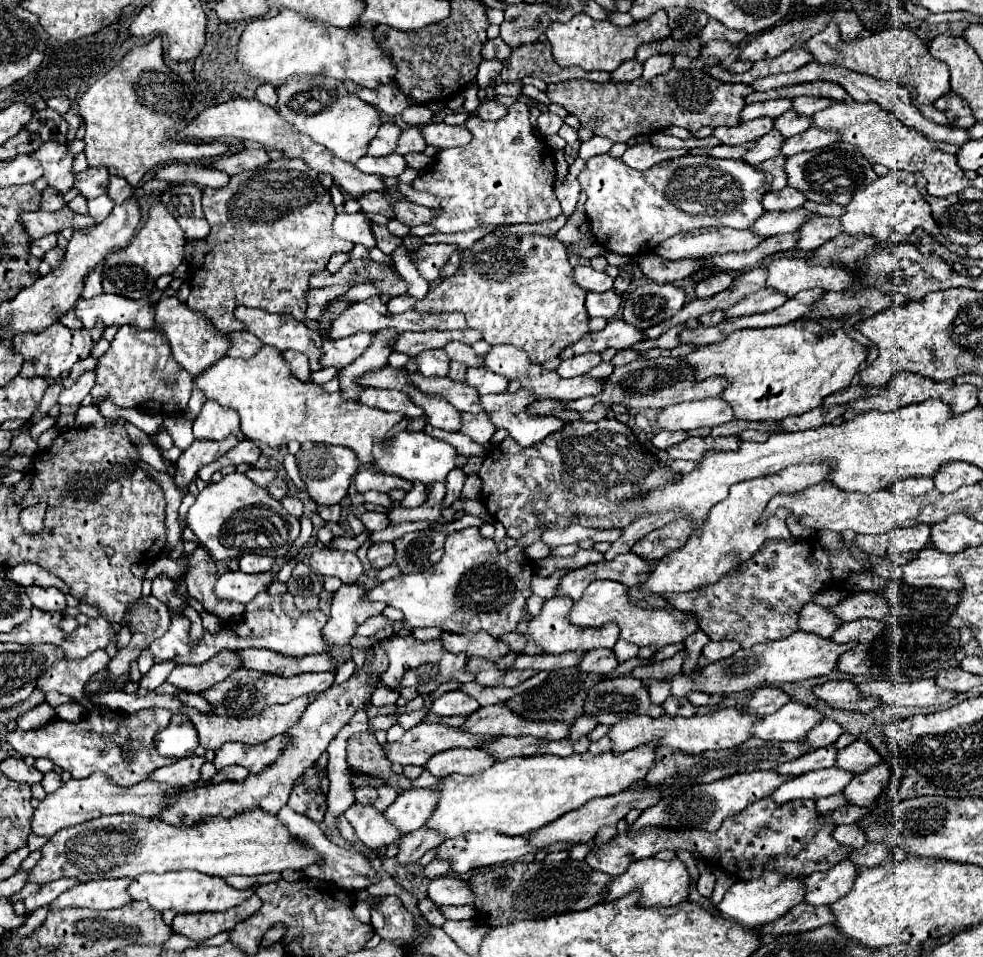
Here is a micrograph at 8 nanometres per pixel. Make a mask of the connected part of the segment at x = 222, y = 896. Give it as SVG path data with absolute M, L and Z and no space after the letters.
M163 872L163 874L139 874L127 888L127 894L135 902L147 902L151 908L163 912L173 910L175 914L195 914L195 912L225 912L245 898L249 898L253 890L235 890L225 884L223 878L213 878L201 872Z

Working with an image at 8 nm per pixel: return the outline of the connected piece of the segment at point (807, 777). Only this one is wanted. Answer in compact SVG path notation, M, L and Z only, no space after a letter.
M825 768L825 770L813 770L807 772L803 776L791 778L785 784L781 784L771 796L769 800L775 804L785 804L791 800L817 800L817 798L825 798L831 794L839 794L851 780L851 774L843 774L843 770L833 768Z

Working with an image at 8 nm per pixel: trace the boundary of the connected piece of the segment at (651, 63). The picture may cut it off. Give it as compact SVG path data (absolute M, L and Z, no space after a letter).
M657 54L653 58L649 58L645 64L643 64L643 78L649 82L651 78L655 76L661 76L665 72L671 70L671 64L673 64L673 58L669 58L667 54Z

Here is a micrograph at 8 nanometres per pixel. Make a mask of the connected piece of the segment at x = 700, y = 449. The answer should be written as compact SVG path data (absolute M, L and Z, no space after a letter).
M725 436L725 438L687 438L683 442L679 442L677 446L671 446L667 450L667 456L671 460L683 458L683 460L693 460L697 462L697 458L701 458L701 454L709 452L709 450L737 450L739 446L739 438L737 436Z

